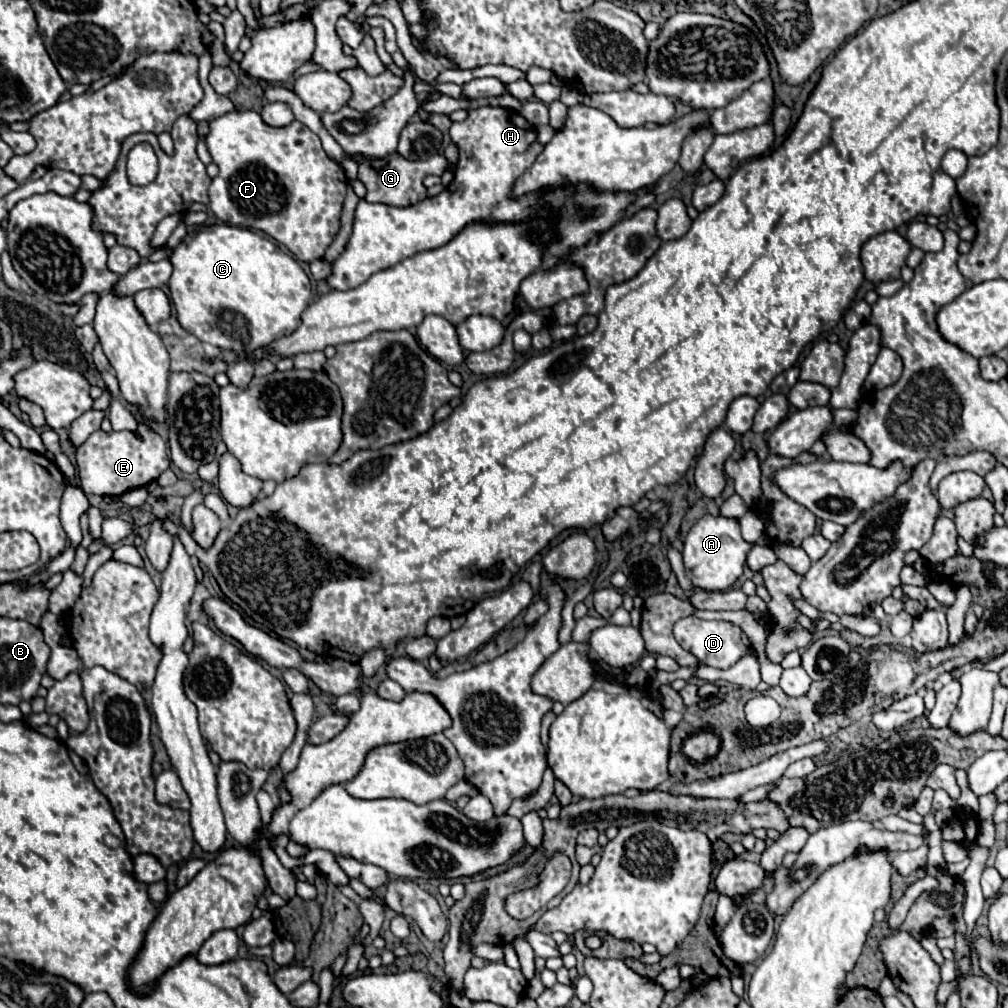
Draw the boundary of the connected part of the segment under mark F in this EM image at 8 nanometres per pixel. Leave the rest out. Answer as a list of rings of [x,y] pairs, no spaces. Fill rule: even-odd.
[[[246,110],[246,112],[228,112],[216,120],[210,122],[210,134],[206,136],[206,146],[208,146],[208,152],[214,160],[214,164],[218,166],[218,176],[212,180],[210,184],[210,210],[216,214],[218,220],[222,220],[224,224],[236,224],[236,226],[242,226],[242,228],[252,228],[252,230],[262,230],[264,234],[272,236],[276,242],[284,244],[298,260],[302,262],[312,262],[312,260],[318,260],[324,256],[326,248],[332,244],[338,228],[340,228],[340,212],[342,212],[342,204],[344,204],[344,198],[346,198],[346,190],[348,190],[348,178],[342,170],[342,166],[338,162],[334,162],[332,158],[328,158],[328,154],[324,152],[322,144],[320,144],[320,138],[308,128],[304,126],[302,122],[294,120],[290,126],[284,126],[284,128],[274,128],[274,126],[268,126],[262,116],[258,112],[252,112],[252,110]]]

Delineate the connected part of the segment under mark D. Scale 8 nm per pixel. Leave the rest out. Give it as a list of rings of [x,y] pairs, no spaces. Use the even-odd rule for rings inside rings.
[[[688,616],[682,618],[674,624],[674,636],[678,640],[678,644],[692,652],[700,664],[704,666],[714,666],[714,668],[730,668],[732,664],[738,662],[738,658],[742,658],[744,654],[752,652],[752,644],[748,640],[748,636],[734,624],[730,622],[718,622],[718,620],[700,620],[696,616]]]

